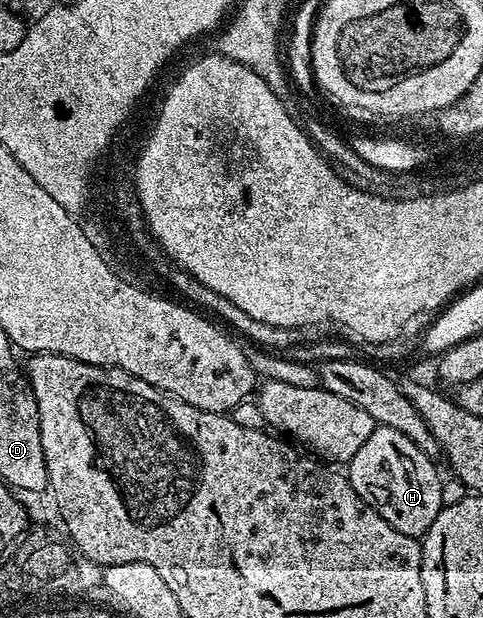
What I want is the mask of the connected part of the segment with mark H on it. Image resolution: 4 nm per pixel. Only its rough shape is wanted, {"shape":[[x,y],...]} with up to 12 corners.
{"shape":[[376,426],[345,474],[393,529],[421,537],[445,506],[432,456]]}

